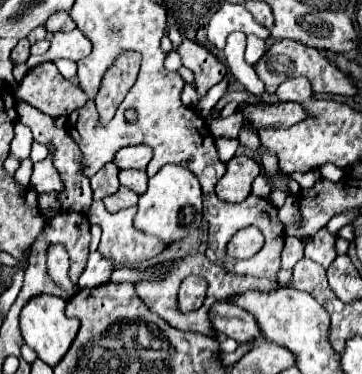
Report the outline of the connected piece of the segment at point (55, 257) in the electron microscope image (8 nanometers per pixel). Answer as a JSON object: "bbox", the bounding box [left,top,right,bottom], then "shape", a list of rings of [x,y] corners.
{"bbox":[48,246,70,290],"shape":[[[50,246],[48,250],[48,274],[62,286],[64,290],[70,290],[70,278],[68,278],[68,254],[62,246]]]}

